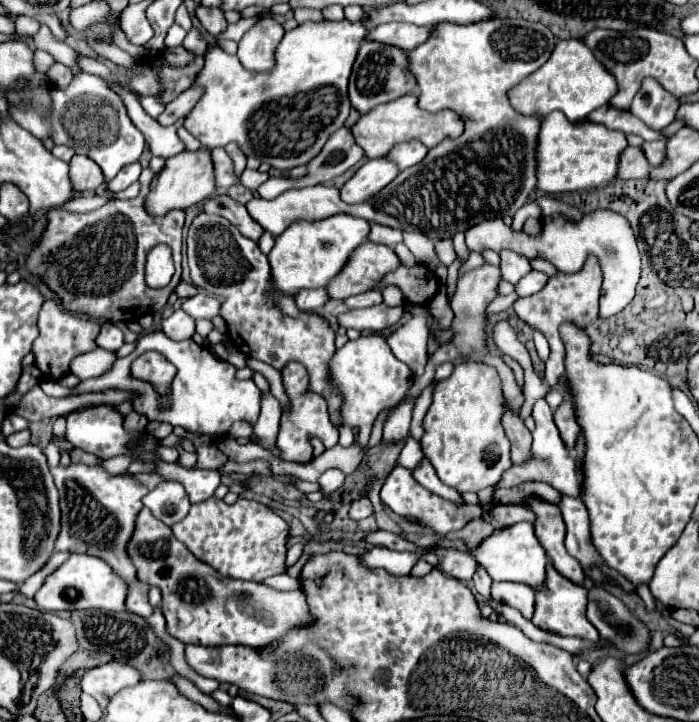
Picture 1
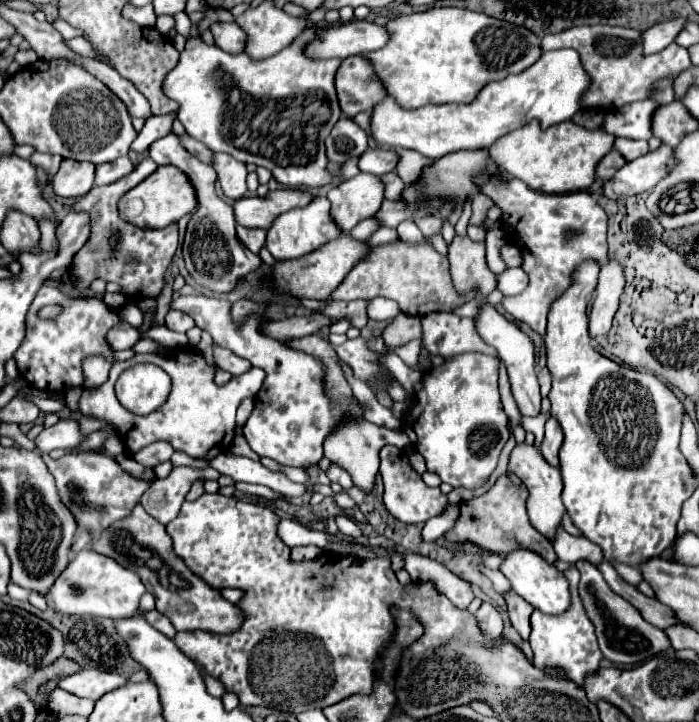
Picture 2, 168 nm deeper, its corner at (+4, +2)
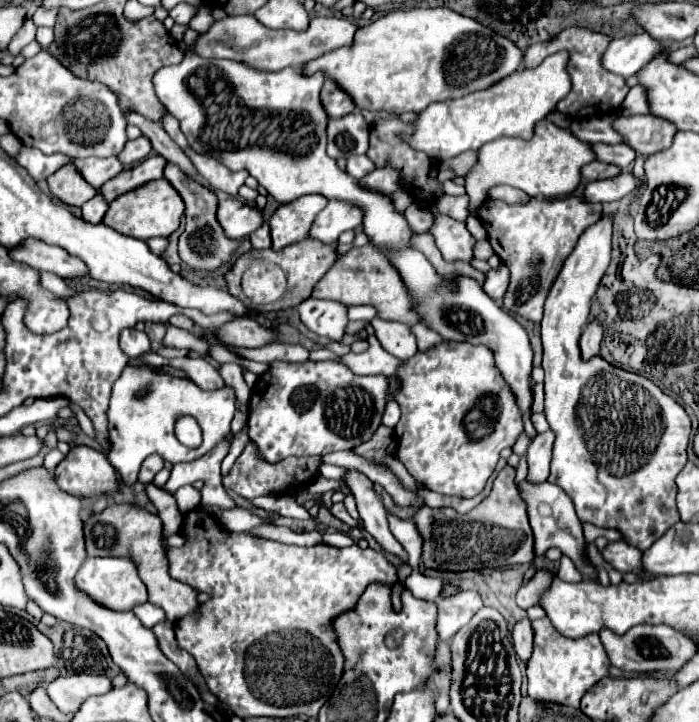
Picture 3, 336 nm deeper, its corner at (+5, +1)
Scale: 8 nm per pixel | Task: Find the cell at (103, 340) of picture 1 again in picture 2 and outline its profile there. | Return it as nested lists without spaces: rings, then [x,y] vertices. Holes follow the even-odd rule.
[[[119,323],[107,333],[107,341],[109,341],[111,349],[115,349],[115,351],[131,349],[139,339],[141,339],[139,329],[131,327],[129,323]]]

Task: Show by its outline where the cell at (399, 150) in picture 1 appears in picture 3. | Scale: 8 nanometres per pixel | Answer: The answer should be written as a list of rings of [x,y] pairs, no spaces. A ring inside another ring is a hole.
[[[350,156],[348,158],[348,166],[346,166],[346,172],[356,178],[356,180],[362,180],[366,174],[370,174],[372,170],[376,170],[374,162],[368,158],[368,156]]]

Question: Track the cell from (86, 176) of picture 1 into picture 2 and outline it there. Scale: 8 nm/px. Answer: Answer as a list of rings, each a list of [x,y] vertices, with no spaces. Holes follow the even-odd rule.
[[[63,159],[57,175],[53,177],[53,189],[59,197],[83,197],[91,191],[93,177],[95,165]]]

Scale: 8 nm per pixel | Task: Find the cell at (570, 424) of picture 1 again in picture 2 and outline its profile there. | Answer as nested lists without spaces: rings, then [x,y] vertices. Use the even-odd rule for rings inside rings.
[[[549,417],[545,423],[545,439],[541,443],[541,453],[543,453],[543,459],[553,467],[559,465],[561,443],[563,443],[563,431],[561,431],[559,423],[553,417]]]

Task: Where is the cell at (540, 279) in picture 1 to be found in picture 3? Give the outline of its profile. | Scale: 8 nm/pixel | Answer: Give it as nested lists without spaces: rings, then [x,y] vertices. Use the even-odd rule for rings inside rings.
[[[502,264],[494,270],[490,270],[486,274],[486,282],[484,282],[484,290],[490,298],[494,298],[496,302],[500,302],[508,290],[508,284],[510,284],[510,270]]]

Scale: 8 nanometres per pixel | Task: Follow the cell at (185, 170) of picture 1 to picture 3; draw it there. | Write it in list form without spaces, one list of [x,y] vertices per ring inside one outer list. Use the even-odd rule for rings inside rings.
[[[160,178],[154,182],[146,182],[144,186],[126,192],[124,196],[118,196],[114,202],[110,202],[110,208],[102,222],[114,228],[116,232],[134,236],[138,240],[146,240],[154,236],[170,236],[178,228],[182,214],[184,214],[182,198],[166,178]]]

